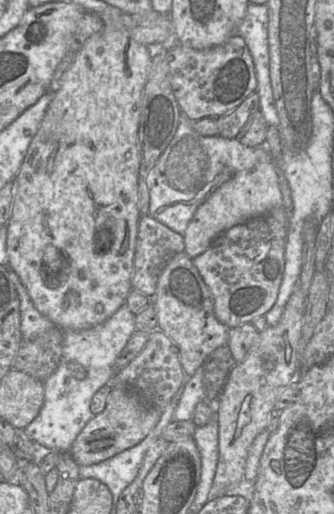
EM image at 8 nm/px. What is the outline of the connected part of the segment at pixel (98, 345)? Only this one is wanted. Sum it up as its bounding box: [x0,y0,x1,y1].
[24,303,135,452]

